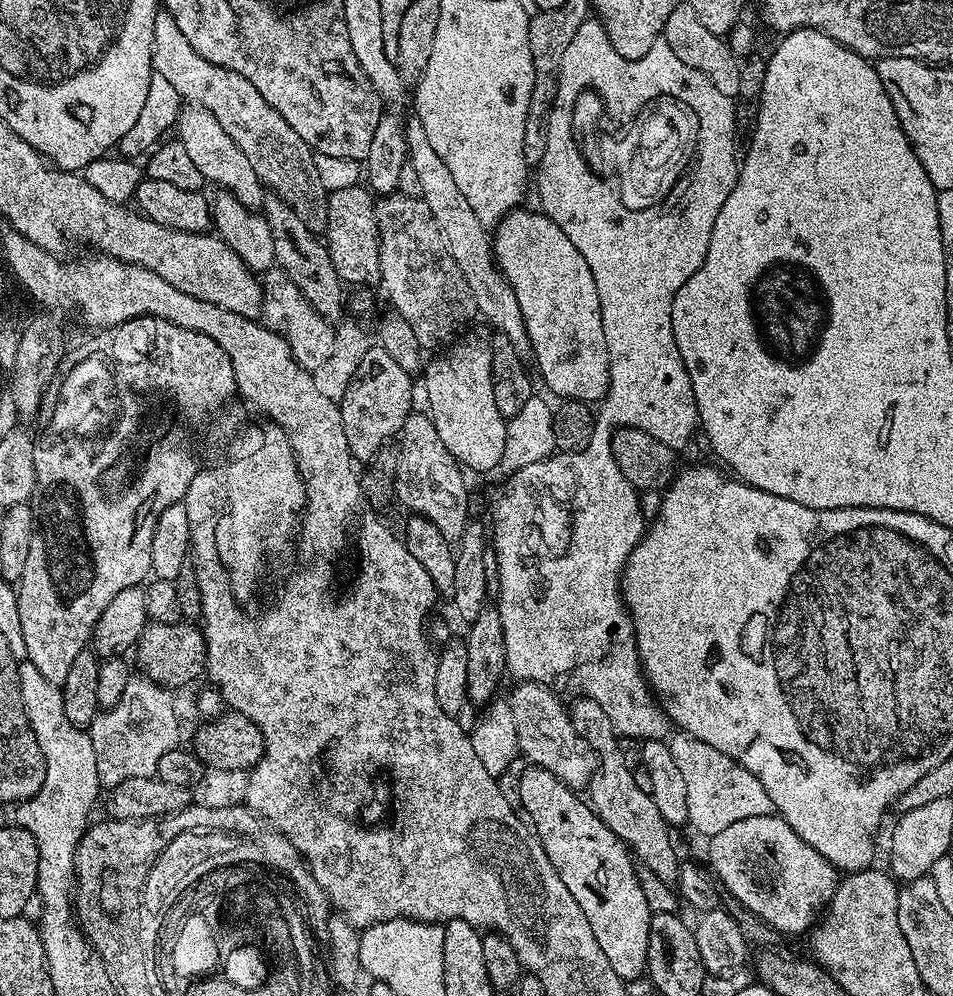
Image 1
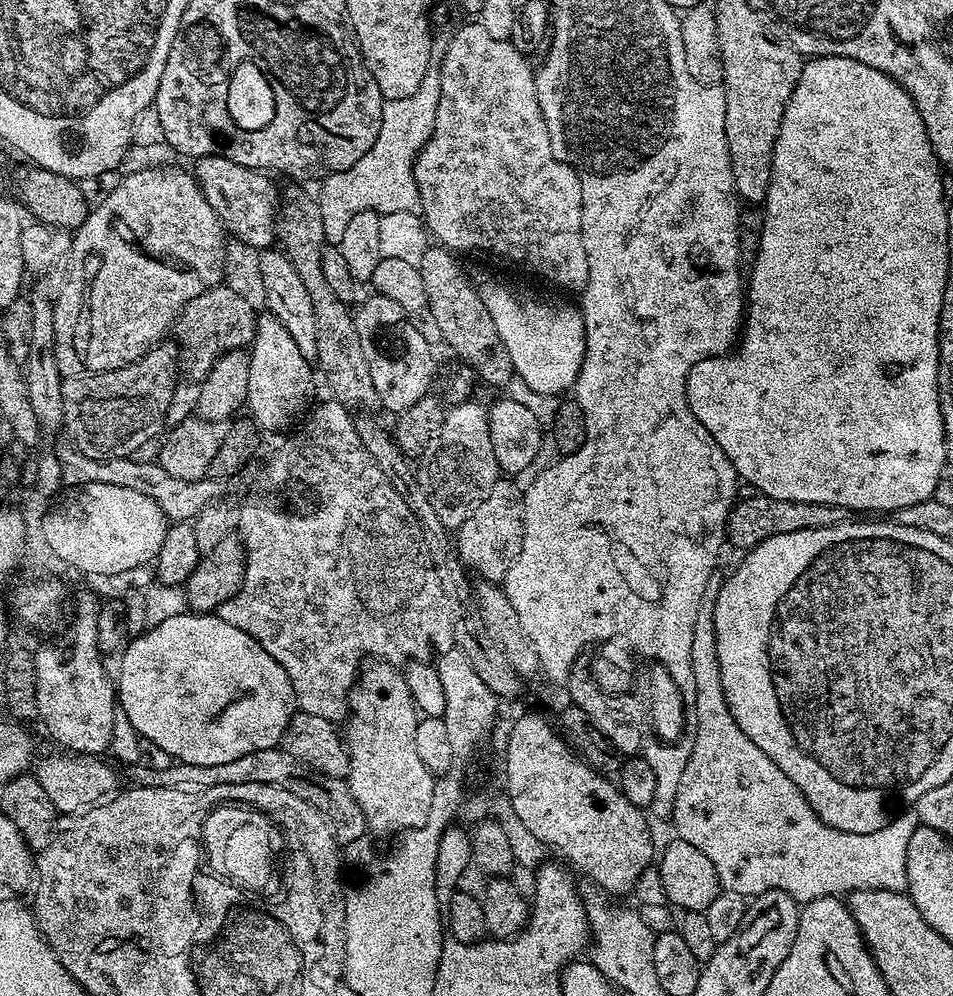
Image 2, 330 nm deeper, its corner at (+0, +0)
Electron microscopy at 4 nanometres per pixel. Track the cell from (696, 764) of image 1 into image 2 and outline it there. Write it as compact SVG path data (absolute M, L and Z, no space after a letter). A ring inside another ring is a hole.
M719 571L710 574L710 582L706 582L706 590L702 590L702 602L698 606L698 618L694 618L694 639L692 639L690 645L690 666L694 666L694 686L696 687L694 690L696 733L694 734L694 746L690 750L690 762L686 762L686 770L682 770L682 782L678 786L678 798L674 798L674 810L670 817L670 824L676 827L675 835L681 840L690 842L690 846L694 846L694 850L702 850L702 854L706 854L706 858L710 858L710 862L714 862L714 870L718 874L723 891L742 894L746 898L760 896L770 890L782 890L786 894L793 896L801 905L806 905L811 900L817 900L823 896L840 896L858 890L904 892L908 887L906 850L910 846L910 836L914 834L914 830L918 827L915 811L901 811L882 830L874 830L874 834L850 834L849 832L834 830L830 826L826 826L826 822L822 822L822 818L818 818L818 814L814 814L814 810L810 806L810 802L806 802L802 790L798 790L798 786L794 786L794 782L790 782L790 778L786 778L786 774L782 774L782 770L778 770L778 766L774 766L774 762L770 762L770 758L766 758L766 754L762 754L762 750L758 750L758 746L754 746L754 742L750 742L750 738L746 738L746 734L742 734L738 722L734 722L724 697L724 691L720 685L718 642L714 634L714 602L718 598L718 590L722 583L722 576L720 575Z

